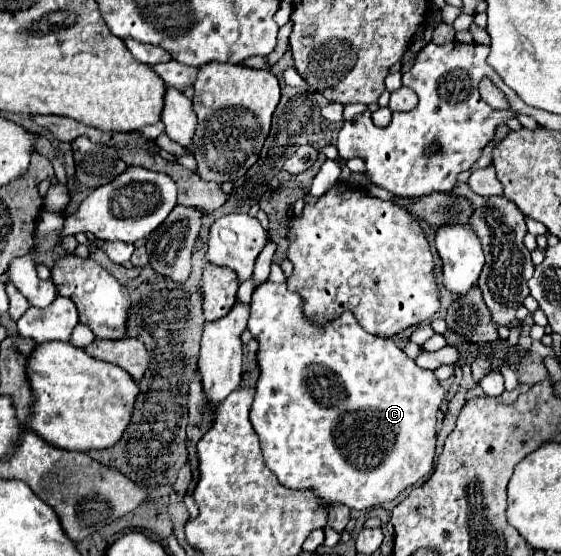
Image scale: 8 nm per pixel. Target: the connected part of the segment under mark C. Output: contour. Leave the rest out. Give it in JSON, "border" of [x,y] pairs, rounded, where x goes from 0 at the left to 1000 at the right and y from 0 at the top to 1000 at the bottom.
{"border":[[[471,507],[453,522],[449,547],[446,547],[442,594],[463,615],[463,626],[460,626],[463,680],[456,691],[453,727],[446,734],[446,759],[463,788],[471,831],[492,853],[499,871],[506,871],[510,878],[560,878],[585,906],[617,906],[620,914],[631,914],[631,917],[660,917],[674,906],[702,899],[724,874],[742,871],[749,860],[756,860],[770,845],[774,820],[777,820],[777,752],[781,752],[784,723],[791,716],[791,698],[784,694],[770,665],[749,662],[734,644],[727,644],[717,633],[717,626],[709,626],[709,619],[699,608],[677,608],[677,604],[656,601],[635,579],[627,561],[613,561],[606,572],[599,572],[595,579],[581,583],[570,594],[538,568],[538,536],[524,525],[513,525],[510,511],[488,511],[488,507]]]}

